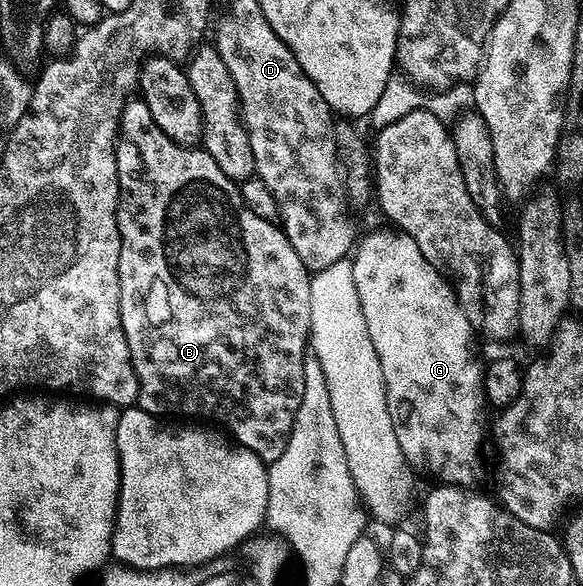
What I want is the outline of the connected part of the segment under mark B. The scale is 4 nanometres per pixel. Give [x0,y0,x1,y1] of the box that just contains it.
[114,97,312,463]

